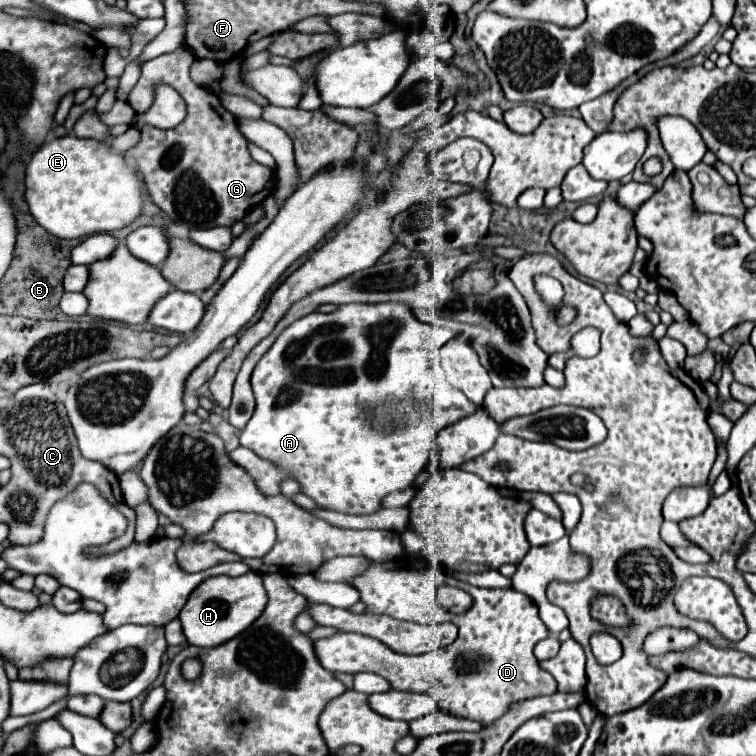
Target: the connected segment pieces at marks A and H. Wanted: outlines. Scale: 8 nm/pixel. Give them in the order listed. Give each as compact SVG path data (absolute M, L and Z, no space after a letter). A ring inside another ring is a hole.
M342 304L332 314L312 312L290 324L256 364L250 378L256 410L244 426L244 434L240 434L240 444L288 470L302 484L302 492L322 508L344 514L372 514L380 510L384 496L404 488L416 490L412 484L418 474L442 471L432 466L430 458L438 448L438 432L448 422L454 424L458 418L478 410L460 390L450 386L450 362L442 362L440 346L454 338L464 337L416 320L404 304ZM402 398L436 398L434 408L430 408L430 420L414 420L414 424L392 432L380 432L368 424L370 406Z
M248 572L238 578L212 576L212 578L206 578L190 594L178 618L182 622L182 630L188 644L212 648L236 638L236 634L242 634L248 626L252 626L252 622L260 618L260 614L264 612L266 602L268 602L268 596L262 586L262 576L258 572Z

